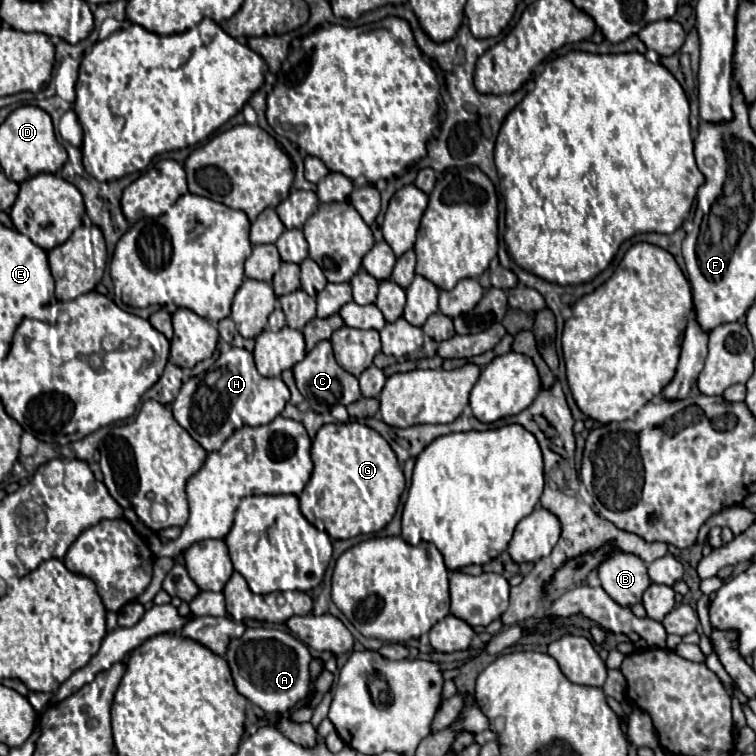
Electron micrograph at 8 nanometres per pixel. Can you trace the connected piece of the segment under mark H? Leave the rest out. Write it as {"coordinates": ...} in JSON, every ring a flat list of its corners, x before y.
{"coordinates":[[230,347,228,351,222,351,212,371,206,371,204,375,194,375,182,385,180,395,172,403,172,411,174,411,174,419,206,451,218,451,222,443,236,429,234,421,230,419,232,411,236,411,240,415,240,421,244,421,246,425,252,427,266,425,282,413,288,399,290,399,290,391,280,377,262,377,256,371,256,363,250,351,246,351,244,347,242,349]]}

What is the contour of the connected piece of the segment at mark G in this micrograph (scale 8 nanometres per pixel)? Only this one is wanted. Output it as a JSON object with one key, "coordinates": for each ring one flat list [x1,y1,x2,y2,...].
{"coordinates":[[358,421,320,427,312,441,312,475,298,495,304,517,332,539,376,533,394,517,406,487,402,467,388,441]]}

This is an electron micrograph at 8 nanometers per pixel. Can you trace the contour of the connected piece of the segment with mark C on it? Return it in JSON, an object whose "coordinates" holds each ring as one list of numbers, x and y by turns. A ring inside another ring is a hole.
{"coordinates":[[320,341,312,351,308,351,308,355,300,363,294,365,292,371,300,393,308,401,310,409,314,409,316,413,328,413,334,405,350,405,360,397,358,379,354,375,348,375,348,371,344,371,336,363,330,341]]}

